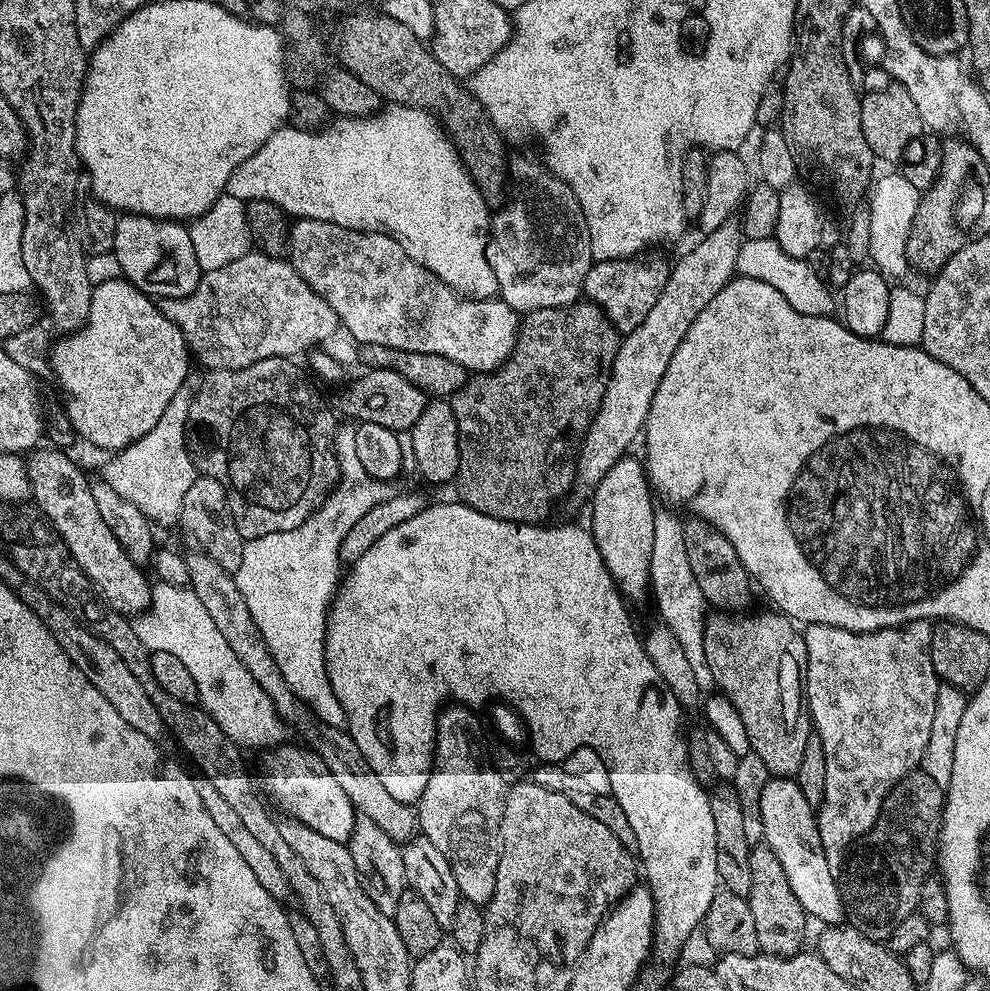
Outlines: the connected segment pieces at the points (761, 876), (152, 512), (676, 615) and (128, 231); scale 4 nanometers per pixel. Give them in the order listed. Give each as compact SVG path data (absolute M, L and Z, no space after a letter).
M761 842L755 845L748 861L750 862L750 890L746 899L750 906L750 914L754 914L754 934L758 934L760 952L766 956L797 956L805 947L804 935L808 932L809 915L804 912L797 895L791 890L789 879L786 878L777 855L768 844Z
M185 382L178 394L170 398L170 406L166 406L158 423L152 429L146 430L146 434L142 434L142 438L138 438L130 446L109 455L104 464L103 480L111 488L118 490L118 494L122 494L126 502L134 502L134 506L138 506L145 518L156 526L175 525L179 521L186 490L194 486L198 475L196 463L188 453L188 415L193 391L193 385Z
M668 506L657 507L654 514L654 550L650 554L651 595L656 595L656 608L660 611L659 619L678 638L679 645L686 653L687 661L702 690L713 687L712 671L706 666L706 650L704 649L704 621L706 619L706 601L702 594L702 586L698 586L698 578L694 578L694 570L690 570L690 554L686 554L686 538L684 537L684 520L676 517Z
M121 215L116 222L111 255L116 256L117 266L124 271L121 272L123 279L153 298L190 294L198 286L202 275L189 229L175 220Z

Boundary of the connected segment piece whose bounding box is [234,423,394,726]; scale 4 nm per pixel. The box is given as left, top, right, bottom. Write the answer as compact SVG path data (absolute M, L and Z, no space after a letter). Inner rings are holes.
M341 423L336 430L334 446L342 482L340 491L336 492L330 506L322 513L323 518L309 520L309 524L299 531L245 540L242 566L238 566L234 574L255 626L264 635L292 691L309 709L312 707L316 711L316 720L337 726L344 724L344 711L330 686L324 649L330 608L327 601L333 577L336 576L336 543L361 512L370 514L374 506L394 495L389 481L375 480L363 468L358 450L354 447L356 429L351 423L348 424Z

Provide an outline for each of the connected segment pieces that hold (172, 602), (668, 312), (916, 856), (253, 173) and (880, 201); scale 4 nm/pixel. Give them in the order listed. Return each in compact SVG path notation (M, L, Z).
M158 582L152 587L149 607L133 619L133 628L149 652L163 650L177 655L198 686L201 708L222 727L226 736L242 748L272 748L284 736L282 717L272 700L246 670L241 659L214 624L206 606L191 587Z
M735 219L727 220L718 226L718 230L699 238L701 240L677 264L671 265L666 286L650 314L646 314L642 326L627 333L620 341L602 406L596 411L575 459L575 495L591 497L596 484L606 478L606 470L629 455L631 448L628 447L635 440L637 443L643 433L654 390L658 390L658 382L662 382L662 374L666 374L666 366L670 366L670 358L674 358L678 342L686 338L686 330L694 326L694 318L710 306L710 298L714 298L714 294L718 294L718 290L737 275L739 248L745 239L741 225Z
M923 770L903 776L888 793L884 809L878 814L871 830L851 845L846 856L848 876L841 875L838 880L840 894L844 900L847 923L872 940L887 941L893 930L919 909L922 886L933 875L938 864L945 795L945 789L940 788L938 782L934 782L934 778Z
M388 104L383 110L363 118L341 116L333 119L319 130L305 130L297 126L288 127L282 126L277 132L270 134L268 141L253 156L246 158L246 162L242 162L242 166L238 166L234 170L234 174L230 174L230 182L226 189L228 194L245 202L249 200L274 202L292 218L334 222L334 226L346 226L350 230L358 230L359 232L384 232L387 236L395 238L402 246L402 250L406 250L406 254L410 254L410 258L414 258L414 262L418 262L422 266L426 266L426 270L438 274L438 278L442 278L442 282L446 282L446 286L450 286L461 296L486 300L497 295L494 270L488 261L489 201L480 193L476 183L472 181L467 166L464 165L451 140L448 139L448 133L441 128L440 121L432 113L425 112L423 108L411 108L405 104Z
M899 171L892 172L889 176L875 177L867 197L866 206L870 210L870 260L877 272L883 276L900 282L907 272L910 272L906 242L912 233L912 223L920 211L920 198L922 193Z

